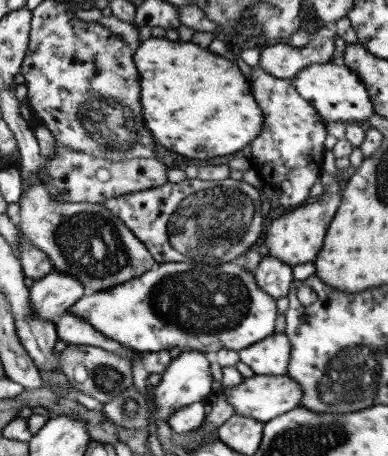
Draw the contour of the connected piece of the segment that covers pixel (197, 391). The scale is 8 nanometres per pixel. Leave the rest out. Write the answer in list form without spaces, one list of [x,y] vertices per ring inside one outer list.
[[[180,352],[180,355],[173,359],[172,363],[162,374],[162,379],[155,387],[152,396],[155,401],[152,404],[156,412],[152,412],[152,421],[155,421],[154,415],[158,419],[168,421],[168,414],[174,413],[178,408],[190,405],[191,403],[201,402],[210,393],[212,393],[213,377],[210,372],[210,361],[204,352]]]

